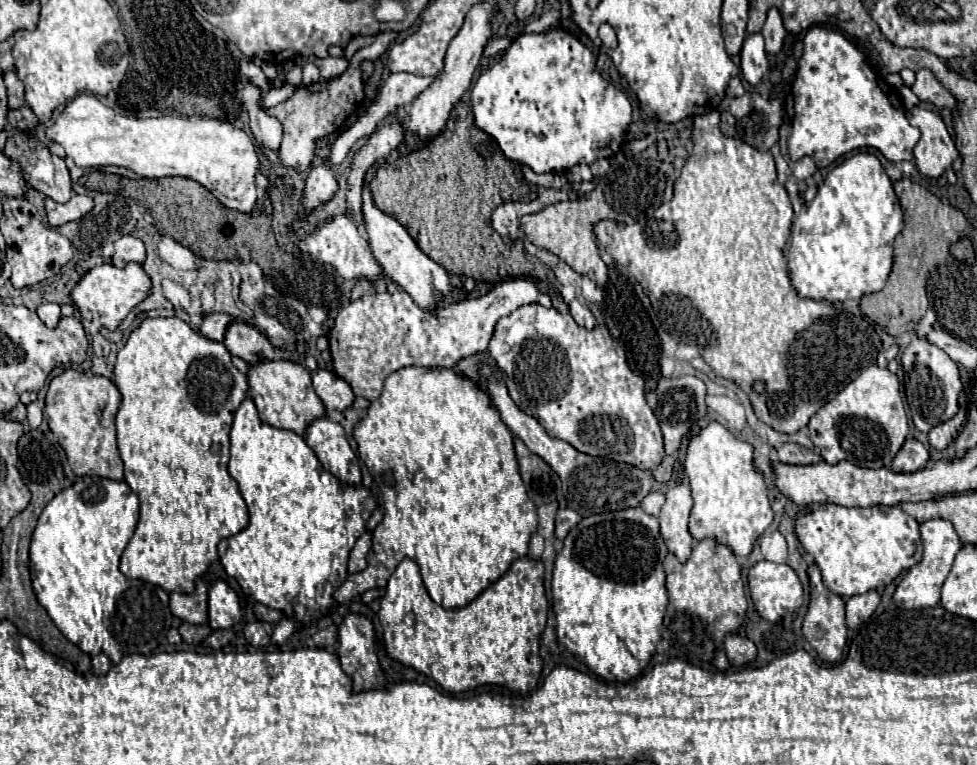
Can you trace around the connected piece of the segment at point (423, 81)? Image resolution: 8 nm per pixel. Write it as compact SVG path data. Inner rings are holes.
M391 74L391 76L385 80L383 88L379 90L377 98L373 98L371 102L365 102L365 104L363 104L363 114L361 114L361 118L359 118L347 132L343 132L343 134L331 144L329 162L331 162L331 164L341 164L341 162L345 160L349 148L353 146L353 142L357 142L357 140L363 138L363 136L369 136L369 134L371 134L391 112L395 112L399 106L409 106L433 80L435 80L433 76L425 78L425 76L417 76L417 74ZM333 146L337 146L337 148L333 148Z

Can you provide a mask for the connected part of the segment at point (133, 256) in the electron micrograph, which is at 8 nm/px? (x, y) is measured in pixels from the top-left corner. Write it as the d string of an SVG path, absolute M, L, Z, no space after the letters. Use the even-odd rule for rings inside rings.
M121 236L115 242L115 254L113 254L113 264L115 266L125 266L129 262L141 264L145 260L145 246L139 238L135 236Z

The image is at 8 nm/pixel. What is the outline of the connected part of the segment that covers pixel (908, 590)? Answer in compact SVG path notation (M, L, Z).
M935 518L935 520L927 520L919 526L919 534L921 534L921 544L923 544L923 558L919 564L915 564L913 568L909 568L901 582L897 584L897 590L893 594L893 602L903 608L903 610L915 610L915 608L933 608L939 604L939 596L941 596L941 586L953 566L953 560L957 556L957 552L961 550L961 540L953 528L951 522Z

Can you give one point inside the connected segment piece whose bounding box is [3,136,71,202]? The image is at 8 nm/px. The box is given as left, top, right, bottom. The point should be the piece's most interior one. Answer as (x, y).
(48, 174)

